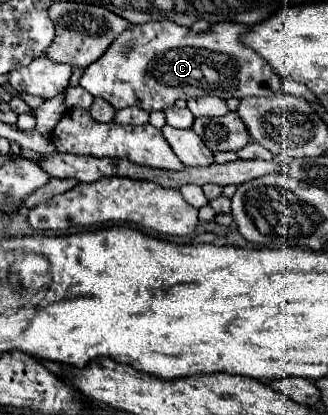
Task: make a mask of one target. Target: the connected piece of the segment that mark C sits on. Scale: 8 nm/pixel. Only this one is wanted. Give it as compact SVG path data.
M166 19L130 25L130 29L116 37L104 57L84 69L80 85L116 109L136 105L150 113L172 107L176 99L188 101L200 95L244 99L248 95L276 93L280 91L280 77L254 49L242 43L242 35L248 31L248 25L216 23L204 33L194 33Z

